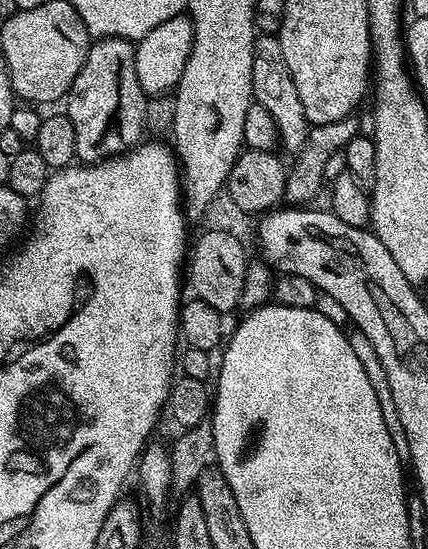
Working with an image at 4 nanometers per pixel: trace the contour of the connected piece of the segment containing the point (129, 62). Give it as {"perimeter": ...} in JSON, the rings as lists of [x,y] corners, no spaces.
{"perimeter":[[[105,36],[97,39],[88,49],[88,57],[78,70],[78,78],[70,86],[66,97],[66,115],[74,122],[74,142],[76,143],[76,160],[85,164],[98,164],[101,160],[111,160],[113,156],[122,156],[125,152],[141,143],[145,135],[144,119],[149,97],[144,95],[138,82],[138,70],[134,70],[136,50],[131,40],[117,36]]]}

